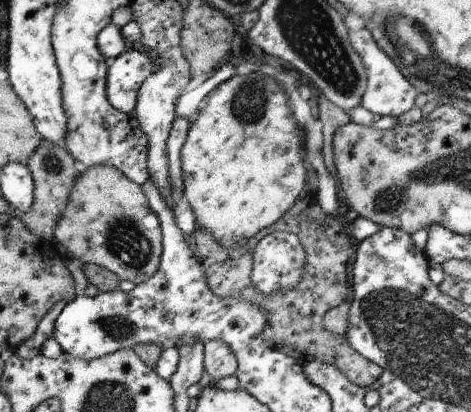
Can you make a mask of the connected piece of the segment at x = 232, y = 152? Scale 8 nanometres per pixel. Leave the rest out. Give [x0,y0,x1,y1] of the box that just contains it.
[180,70,306,249]

